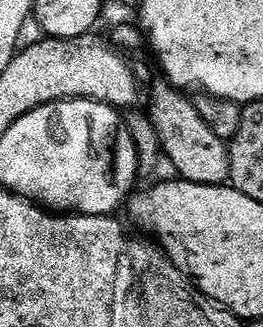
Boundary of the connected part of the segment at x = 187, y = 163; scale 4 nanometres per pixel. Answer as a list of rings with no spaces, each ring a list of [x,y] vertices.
[[[174,87],[159,88],[151,98],[151,125],[159,135],[162,155],[176,168],[178,175],[198,184],[222,184],[231,175],[231,157],[228,145],[206,124],[192,101]]]

